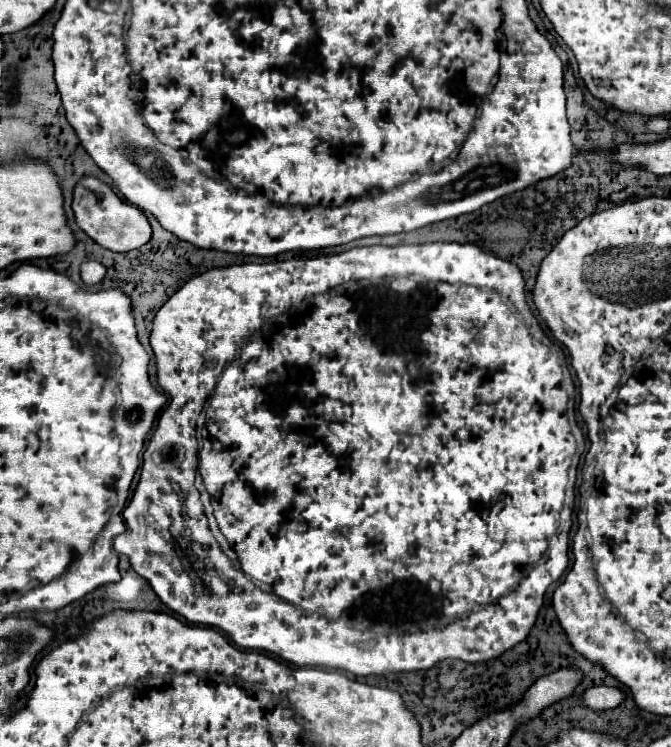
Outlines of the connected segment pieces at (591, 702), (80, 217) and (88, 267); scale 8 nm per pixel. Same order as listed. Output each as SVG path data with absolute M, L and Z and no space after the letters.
M591 686L581 694L581 704L591 710L607 710L619 706L623 692L609 686Z
M97 178L79 180L73 192L73 212L77 226L107 250L129 252L133 248L141 248L151 238L151 226L147 216L137 206L121 200L107 184Z
M85 262L81 266L81 278L87 286L97 286L105 278L105 266L99 262Z

